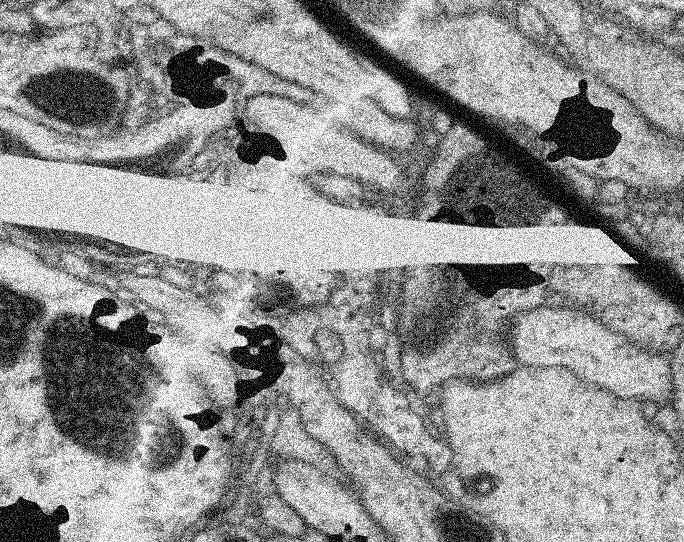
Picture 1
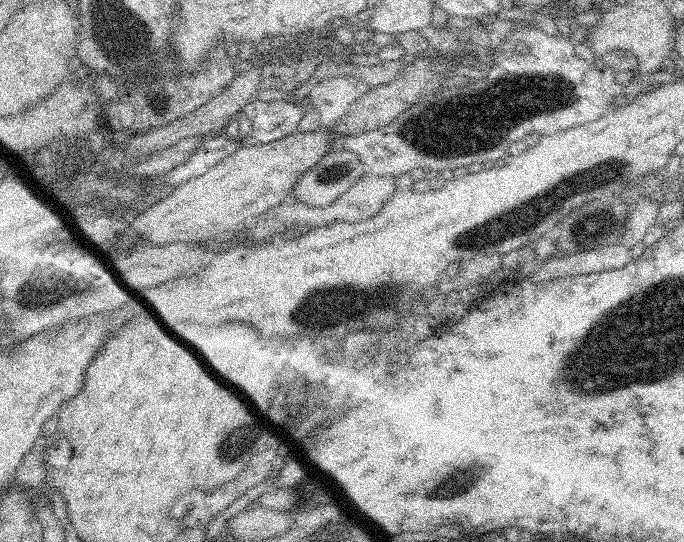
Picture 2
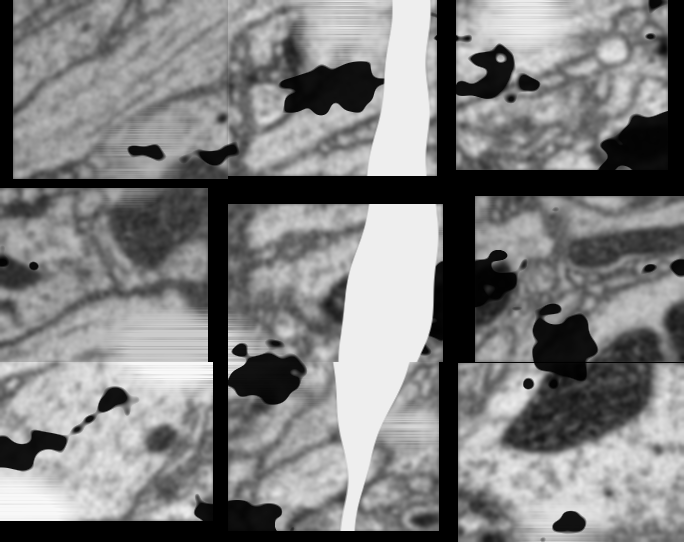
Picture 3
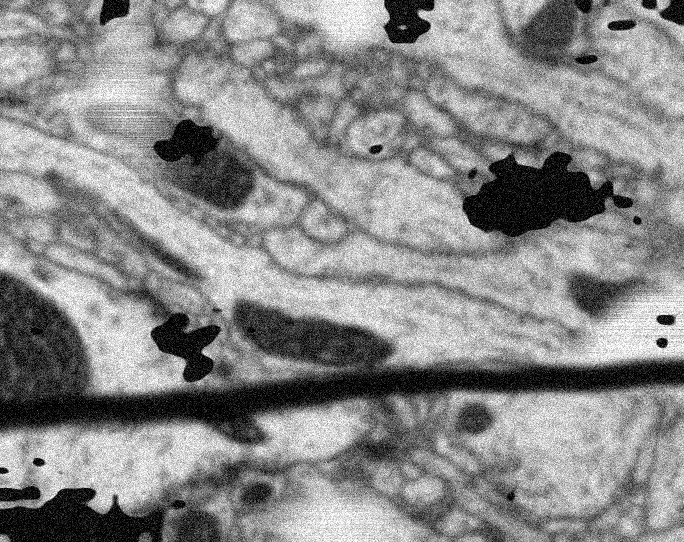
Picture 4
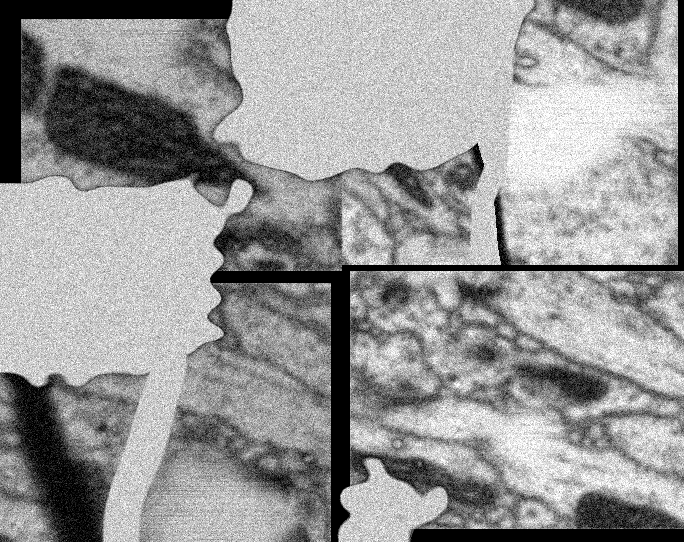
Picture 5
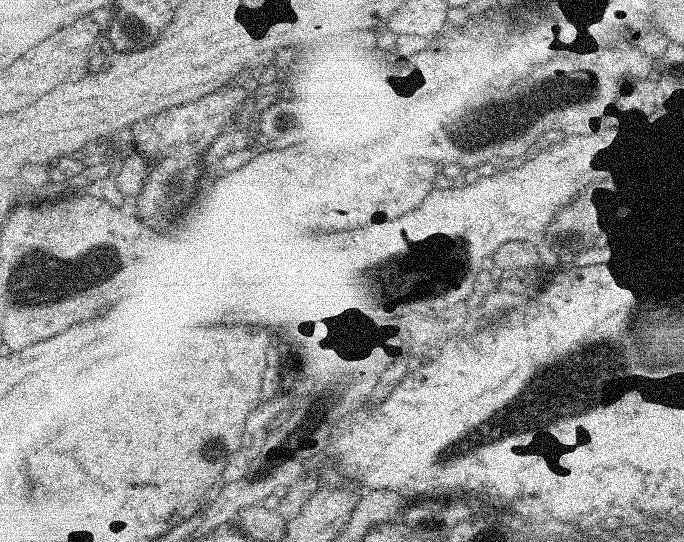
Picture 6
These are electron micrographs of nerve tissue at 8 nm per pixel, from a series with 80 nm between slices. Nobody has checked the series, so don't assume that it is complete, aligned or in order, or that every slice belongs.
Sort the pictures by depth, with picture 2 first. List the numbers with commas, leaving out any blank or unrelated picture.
2, 4, 6, 5, 3, 1

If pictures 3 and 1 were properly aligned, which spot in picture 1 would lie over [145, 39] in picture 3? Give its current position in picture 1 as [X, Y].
[530, 52]

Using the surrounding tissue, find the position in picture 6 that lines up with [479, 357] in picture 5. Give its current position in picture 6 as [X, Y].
[562, 99]

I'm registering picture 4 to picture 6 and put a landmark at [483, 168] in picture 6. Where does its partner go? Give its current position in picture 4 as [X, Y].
[209, 219]

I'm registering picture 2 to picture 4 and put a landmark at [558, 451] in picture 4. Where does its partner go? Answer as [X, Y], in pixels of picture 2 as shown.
[136, 495]

